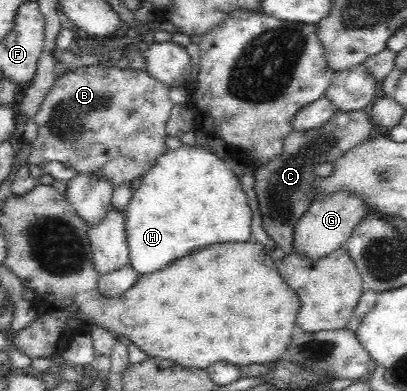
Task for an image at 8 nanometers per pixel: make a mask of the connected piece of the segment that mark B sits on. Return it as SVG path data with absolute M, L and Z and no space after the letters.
M81 66L56 78L35 114L37 137L32 143L28 165L39 165L48 161L60 161L79 173L98 173L108 179L115 188L121 183L130 183L143 177L153 165L159 153L167 148L165 124L169 119L173 101L169 98L166 84L151 77L145 70L113 67Z

